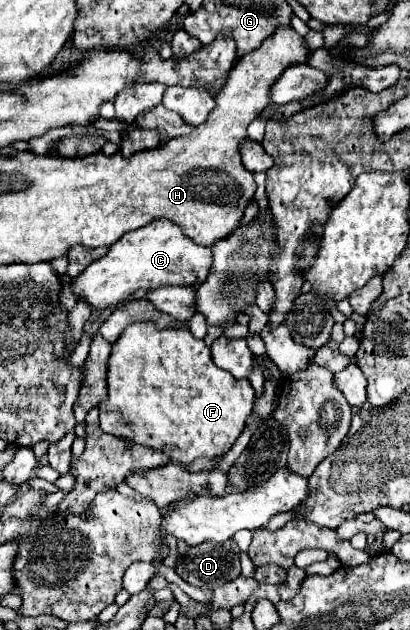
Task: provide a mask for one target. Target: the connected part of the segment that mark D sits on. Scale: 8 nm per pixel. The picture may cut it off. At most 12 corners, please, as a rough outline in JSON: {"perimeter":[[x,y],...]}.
{"perimeter":[[232,541],[198,545],[178,559],[176,573],[200,589],[240,577]]}

